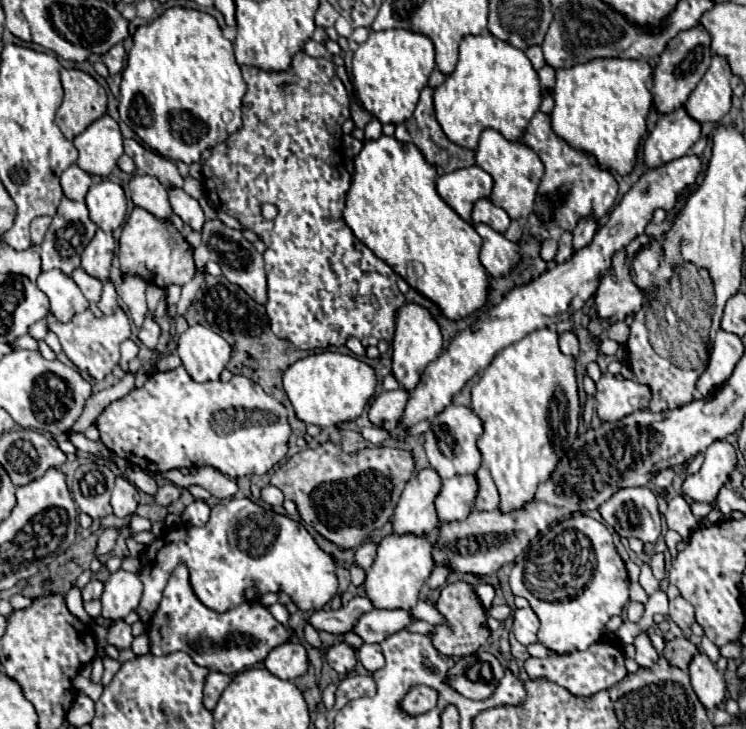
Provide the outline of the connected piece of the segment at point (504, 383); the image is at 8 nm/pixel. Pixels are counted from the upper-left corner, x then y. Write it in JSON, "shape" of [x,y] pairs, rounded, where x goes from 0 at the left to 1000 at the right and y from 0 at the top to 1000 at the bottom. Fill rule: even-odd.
{"shape":[[[717,454],[669,481],[658,501],[647,509],[642,525],[637,525],[631,542],[631,558],[637,569],[647,578],[647,594],[639,613],[647,624],[647,638],[658,646],[658,654],[666,665],[672,682],[669,701],[685,704],[690,698],[701,698],[701,693],[714,687],[720,668],[733,660],[733,654],[739,654],[755,621],[760,621],[760,616],[775,599],[779,556],[773,542],[768,492],[757,490],[749,481],[749,462],[744,454]]]}

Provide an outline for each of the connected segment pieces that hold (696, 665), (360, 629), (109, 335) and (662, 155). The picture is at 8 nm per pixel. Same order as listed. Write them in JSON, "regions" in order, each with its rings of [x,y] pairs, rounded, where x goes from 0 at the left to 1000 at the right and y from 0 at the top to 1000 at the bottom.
{"regions":[[[[937,893],[926,904],[924,929],[926,929],[926,940],[929,940],[937,962],[945,967],[948,975],[958,973],[964,964],[972,962],[969,926],[958,918],[953,904],[942,893]]],[[[500,835],[481,849],[476,868],[489,882],[511,882],[516,874],[546,863],[551,855],[556,855],[556,849],[548,835]]],[[[117,424],[111,429],[103,429],[92,443],[79,443],[66,429],[63,443],[66,443],[66,451],[79,462],[84,481],[106,503],[106,509],[117,509],[130,523],[141,520],[160,498],[160,473],[176,460],[173,438],[162,424],[157,424],[151,432],[133,432],[133,435]]],[[[918,147],[886,158],[865,193],[865,226],[875,232],[916,215],[937,188],[940,171],[929,160],[921,160]]]]}

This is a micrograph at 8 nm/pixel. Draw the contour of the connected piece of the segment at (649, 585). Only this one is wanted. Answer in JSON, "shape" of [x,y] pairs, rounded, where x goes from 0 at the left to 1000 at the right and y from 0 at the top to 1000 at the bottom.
{"shape":[[[862,772],[862,775],[859,775],[857,800],[859,800],[859,805],[862,805],[867,813],[878,813],[878,811],[881,811],[881,805],[883,805],[883,797],[881,797],[881,794],[878,794],[878,789],[873,786],[873,778],[870,778],[870,772]]]}

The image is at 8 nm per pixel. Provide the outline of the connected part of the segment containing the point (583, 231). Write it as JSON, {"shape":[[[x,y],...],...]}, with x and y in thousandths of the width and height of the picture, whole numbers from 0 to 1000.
{"shape":[[[779,300],[773,306],[773,311],[768,314],[768,342],[776,344],[776,342],[782,342],[782,336],[790,336],[798,317],[800,317],[800,303]]]}

